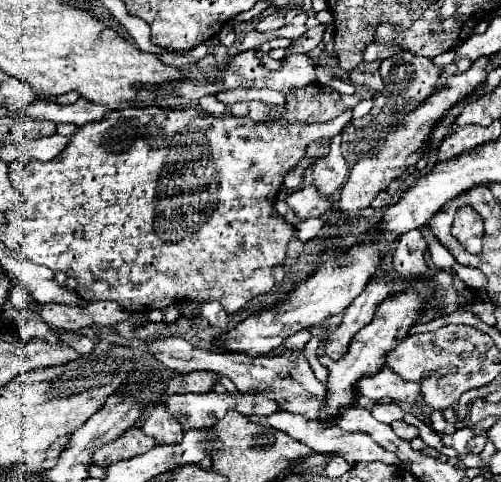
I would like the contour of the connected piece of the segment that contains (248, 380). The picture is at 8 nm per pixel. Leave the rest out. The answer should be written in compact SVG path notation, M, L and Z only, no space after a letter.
M175 338L175 348L159 348L153 350L153 354L159 354L159 360L167 366L173 364L173 370L177 372L193 372L193 370L211 370L215 374L225 374L233 380L233 384L241 392L253 392L253 390L267 390L273 392L275 398L285 406L291 414L307 416L309 420L319 420L321 406L325 406L327 388L315 378L307 358L303 352L291 352L287 356L249 356L245 352L213 352L213 350L199 350L193 348L183 338Z

